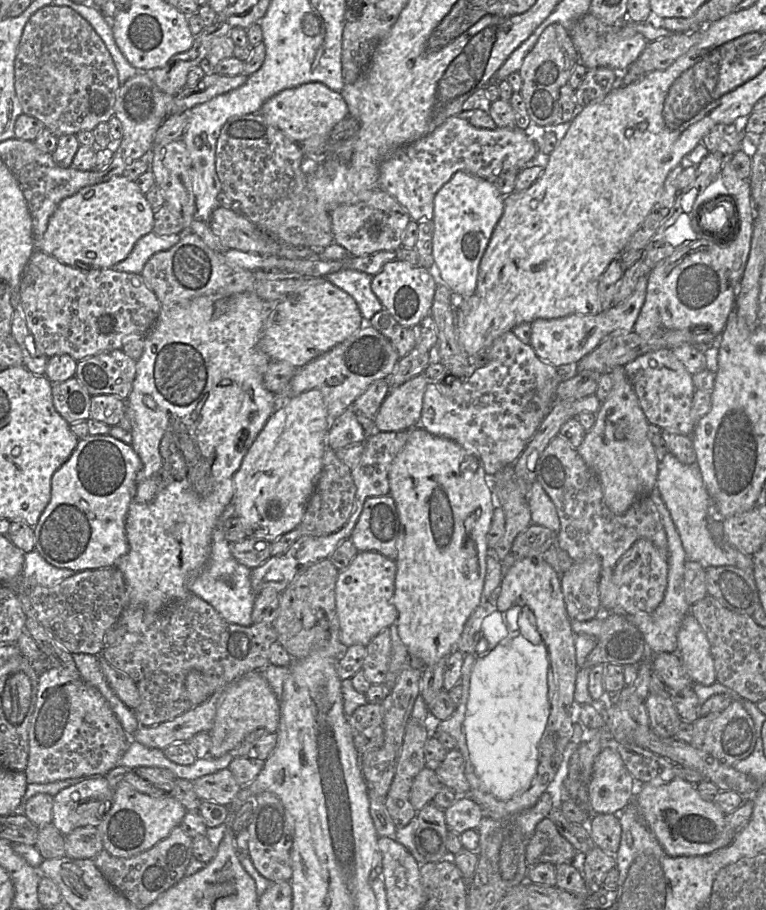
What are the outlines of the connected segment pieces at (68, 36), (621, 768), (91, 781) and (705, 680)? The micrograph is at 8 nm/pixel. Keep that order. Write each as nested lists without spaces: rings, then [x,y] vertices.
[[[51,4],[40,8],[29,18],[23,29],[15,58],[15,92],[24,114],[40,120],[57,138],[63,135],[76,135],[81,131],[93,131],[98,124],[108,122],[115,114],[115,102],[120,86],[118,71],[105,43],[93,29],[91,24],[79,13],[67,6],[55,6]]]
[[[604,748],[595,759],[588,786],[590,813],[619,814],[635,798],[638,785],[620,754]]]
[[[91,776],[53,796],[51,824],[66,836],[78,827],[98,827],[114,798],[105,776]]]
[[[692,613],[684,617],[677,640],[678,654],[692,681],[705,686],[716,682],[715,666],[707,636]]]

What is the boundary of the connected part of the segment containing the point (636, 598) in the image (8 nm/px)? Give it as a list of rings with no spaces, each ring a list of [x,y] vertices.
[[[647,539],[636,541],[614,568],[617,610],[626,615],[653,612],[664,598],[668,583],[668,559]]]

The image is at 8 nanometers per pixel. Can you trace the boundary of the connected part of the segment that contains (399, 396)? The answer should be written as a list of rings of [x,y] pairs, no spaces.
[[[422,373],[391,388],[375,415],[376,431],[395,432],[420,426],[423,395],[428,383]]]

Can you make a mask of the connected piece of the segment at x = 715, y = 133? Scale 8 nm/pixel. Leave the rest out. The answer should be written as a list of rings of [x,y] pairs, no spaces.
[[[733,123],[717,124],[702,138],[701,143],[709,152],[731,157],[741,150],[744,134],[745,131],[738,131]]]

